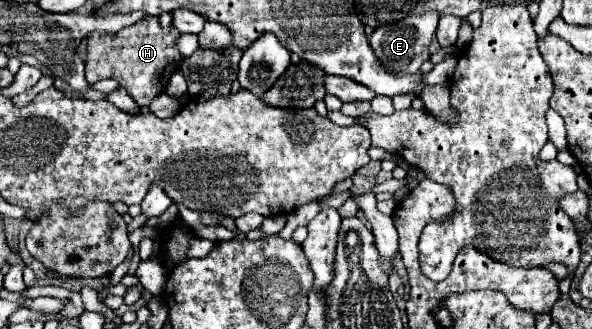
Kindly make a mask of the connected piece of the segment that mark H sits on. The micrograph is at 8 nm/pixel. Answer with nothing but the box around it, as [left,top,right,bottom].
[86,16,182,106]

